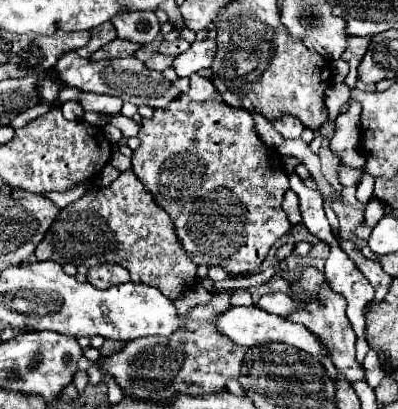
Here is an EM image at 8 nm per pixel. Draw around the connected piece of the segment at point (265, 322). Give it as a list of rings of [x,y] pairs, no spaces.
[[[252,306],[252,308],[230,308],[228,312],[224,312],[222,316],[218,316],[216,326],[222,334],[226,334],[230,340],[234,340],[238,346],[246,346],[246,348],[254,348],[260,344],[268,344],[268,342],[284,342],[284,344],[292,344],[308,354],[312,354],[314,358],[324,358],[328,356],[328,352],[324,350],[324,346],[318,342],[318,338],[308,332],[302,324],[292,324],[280,316],[262,312],[260,308]]]

